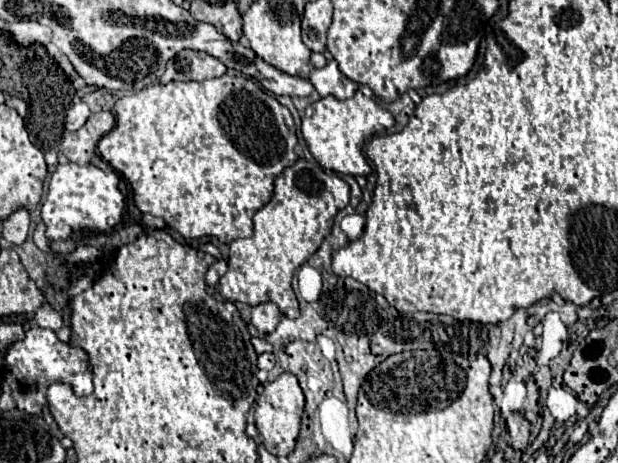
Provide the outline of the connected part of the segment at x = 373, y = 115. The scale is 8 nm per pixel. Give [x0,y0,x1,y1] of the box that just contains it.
[302,90,394,176]

